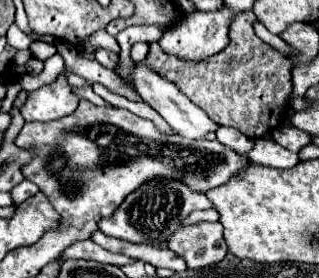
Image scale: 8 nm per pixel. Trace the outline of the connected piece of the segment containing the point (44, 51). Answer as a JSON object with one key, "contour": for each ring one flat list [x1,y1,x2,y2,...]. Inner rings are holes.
{"contour":[[33,42,29,46,29,54,33,54,33,58,47,60,47,58,51,58,55,54,55,46,47,44,47,42]]}

